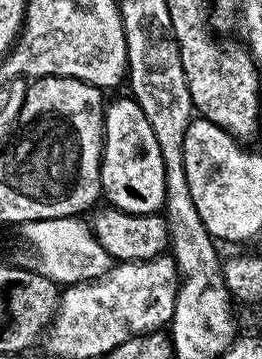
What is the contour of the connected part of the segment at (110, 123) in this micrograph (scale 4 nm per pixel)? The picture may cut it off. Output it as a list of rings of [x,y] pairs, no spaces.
[[[130,97],[115,99],[112,103],[110,100],[106,104],[103,113],[103,164],[101,165],[101,185],[103,186],[103,195],[107,199],[106,202],[118,211],[133,213],[134,215],[154,215],[164,210],[165,193],[167,192],[167,186],[165,185],[165,161],[161,161],[161,148],[157,146],[157,136],[153,134],[153,125],[149,125],[149,117],[145,117],[145,113],[141,113],[141,105],[137,105],[137,101]]]

